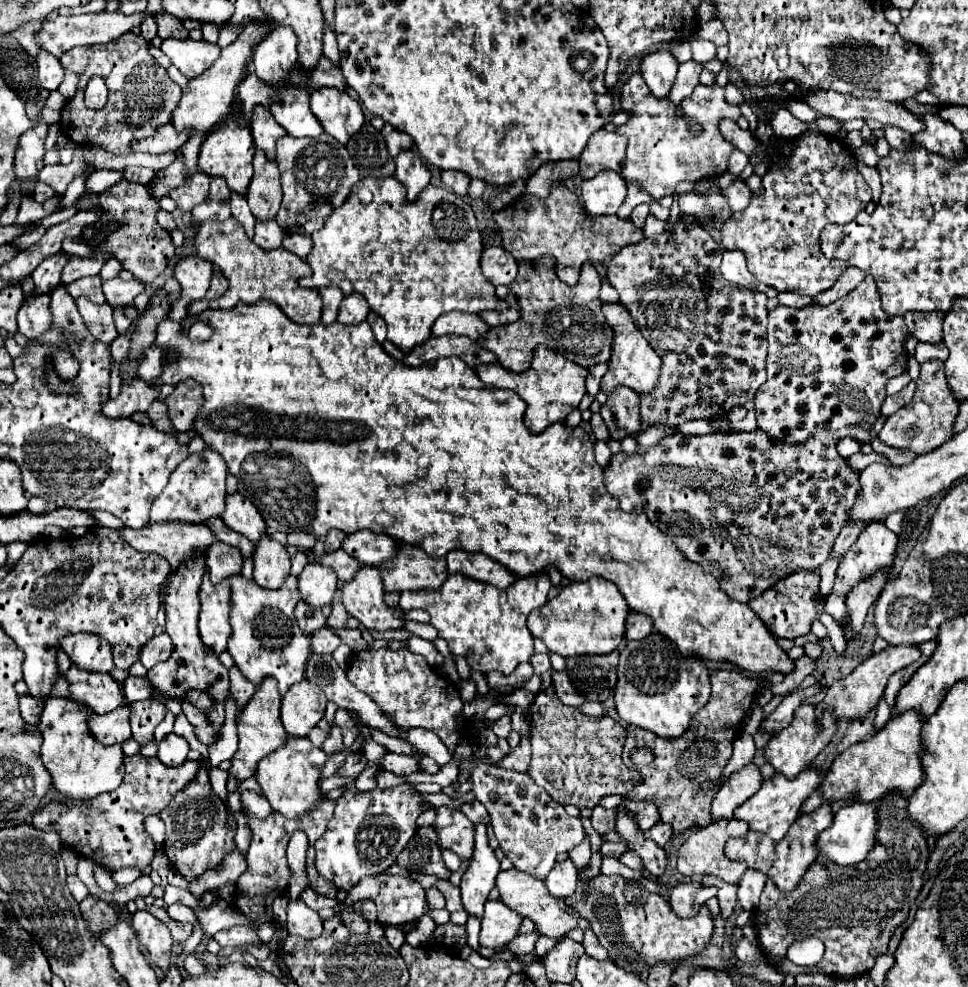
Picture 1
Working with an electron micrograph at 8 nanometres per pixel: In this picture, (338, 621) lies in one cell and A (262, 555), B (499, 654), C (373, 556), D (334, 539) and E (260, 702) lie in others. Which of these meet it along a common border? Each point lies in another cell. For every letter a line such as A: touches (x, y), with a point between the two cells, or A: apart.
A: apart
B: apart
C: apart
D: apart
E: apart

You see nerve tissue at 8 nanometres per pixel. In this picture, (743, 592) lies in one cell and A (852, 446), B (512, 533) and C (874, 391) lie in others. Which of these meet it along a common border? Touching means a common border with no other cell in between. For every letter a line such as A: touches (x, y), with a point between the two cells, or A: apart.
A: touches (836, 448)
B: touches (672, 541)
C: touches (798, 444)

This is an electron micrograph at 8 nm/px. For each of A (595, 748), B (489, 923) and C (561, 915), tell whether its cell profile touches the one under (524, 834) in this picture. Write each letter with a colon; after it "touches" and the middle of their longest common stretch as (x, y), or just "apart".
A: touches (544, 790)
B: apart
C: touches (528, 873)

